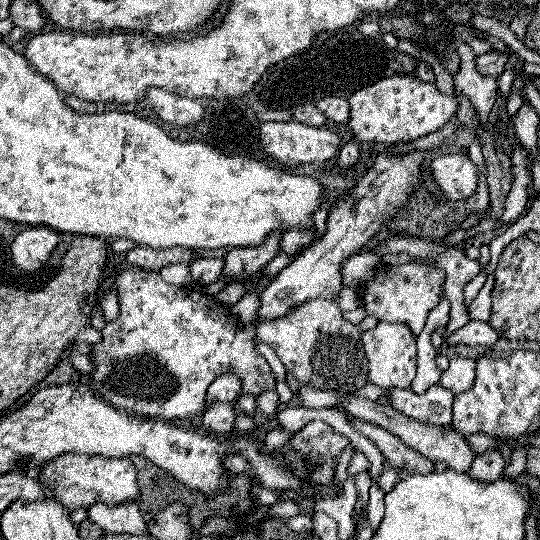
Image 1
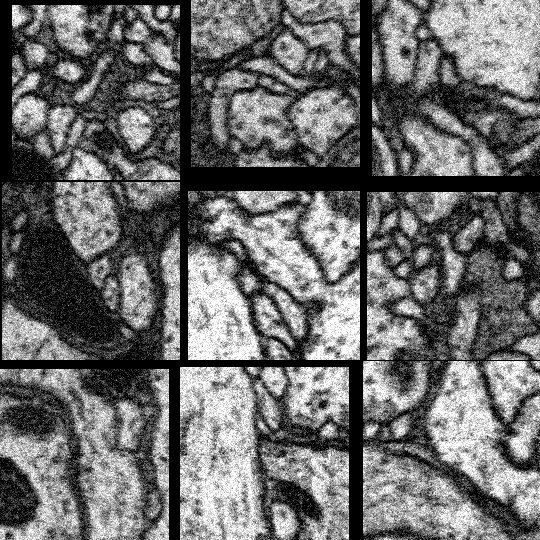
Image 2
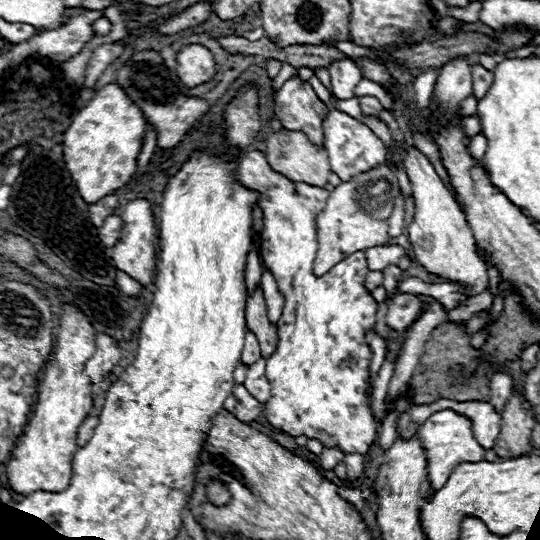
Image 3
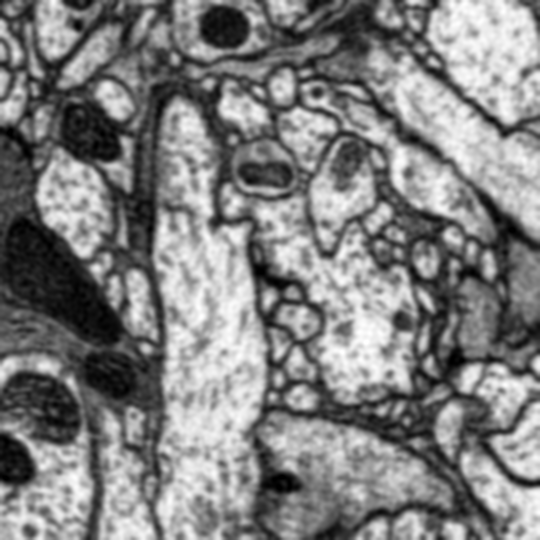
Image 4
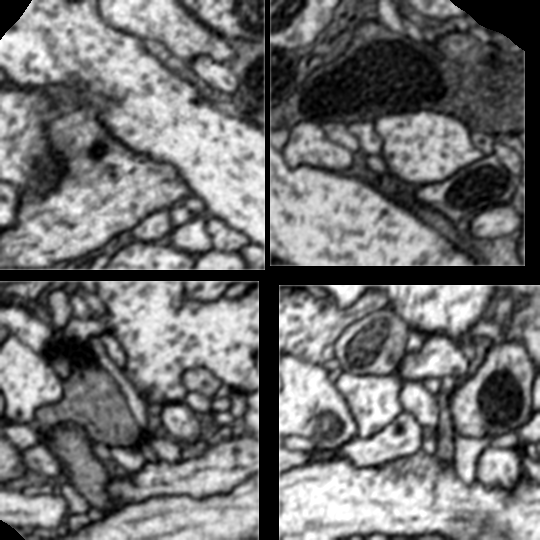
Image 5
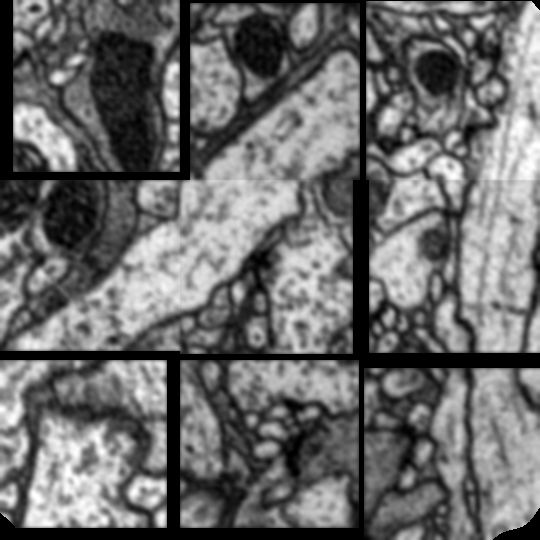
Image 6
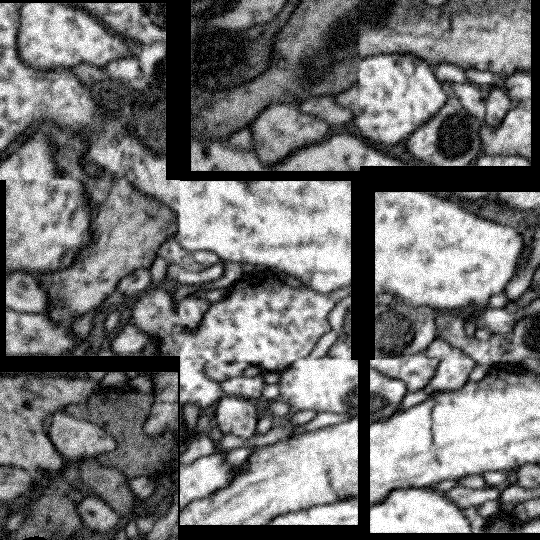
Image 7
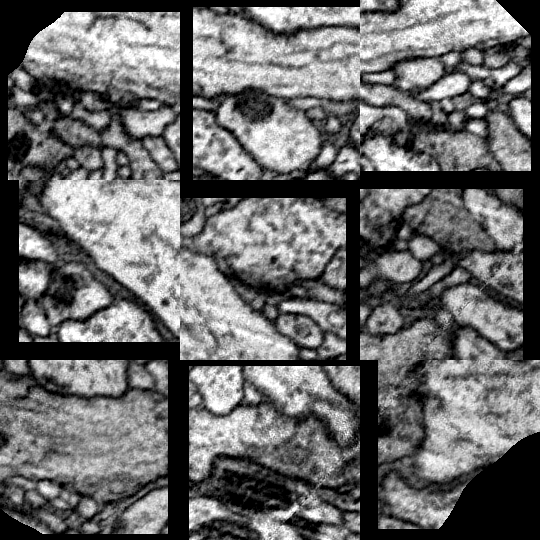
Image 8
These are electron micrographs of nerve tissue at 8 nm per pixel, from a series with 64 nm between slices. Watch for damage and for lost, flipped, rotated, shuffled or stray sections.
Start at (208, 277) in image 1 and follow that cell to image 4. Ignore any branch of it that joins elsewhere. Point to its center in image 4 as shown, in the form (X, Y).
(282, 343)

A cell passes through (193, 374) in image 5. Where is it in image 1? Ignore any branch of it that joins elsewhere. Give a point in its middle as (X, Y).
(267, 403)

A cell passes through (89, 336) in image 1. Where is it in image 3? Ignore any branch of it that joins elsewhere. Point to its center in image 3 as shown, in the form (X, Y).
(329, 459)

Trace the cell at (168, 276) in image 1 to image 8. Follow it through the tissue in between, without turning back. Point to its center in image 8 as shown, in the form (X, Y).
(333, 347)

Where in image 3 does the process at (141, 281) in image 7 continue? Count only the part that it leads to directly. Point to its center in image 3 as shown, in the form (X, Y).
(248, 407)

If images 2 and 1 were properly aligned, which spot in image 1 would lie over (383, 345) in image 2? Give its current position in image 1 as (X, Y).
(184, 373)

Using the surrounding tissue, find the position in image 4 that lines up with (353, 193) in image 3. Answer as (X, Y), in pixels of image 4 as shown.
(322, 180)

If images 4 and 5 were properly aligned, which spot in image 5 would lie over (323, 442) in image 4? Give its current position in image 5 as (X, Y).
(103, 209)

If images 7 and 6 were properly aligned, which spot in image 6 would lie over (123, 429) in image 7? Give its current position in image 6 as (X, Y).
(335, 457)

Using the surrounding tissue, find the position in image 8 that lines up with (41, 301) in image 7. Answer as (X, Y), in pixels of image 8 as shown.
(468, 346)

